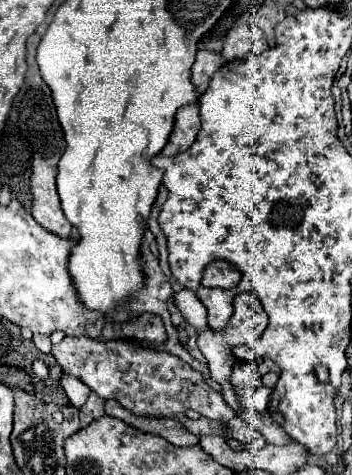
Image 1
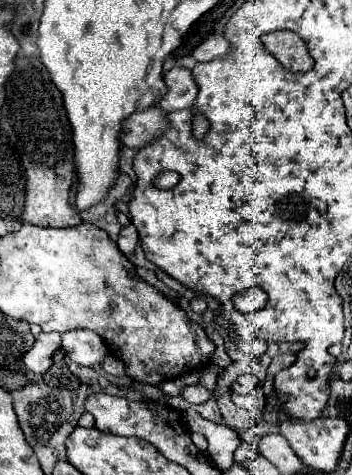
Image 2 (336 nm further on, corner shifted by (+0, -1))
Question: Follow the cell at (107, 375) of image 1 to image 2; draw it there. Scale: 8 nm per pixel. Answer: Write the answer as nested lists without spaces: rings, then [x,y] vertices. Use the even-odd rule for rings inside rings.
[[[75,329],[69,333],[63,333],[63,349],[71,357],[71,361],[87,367],[101,365],[107,357],[109,349],[101,335],[87,331],[87,329]]]

